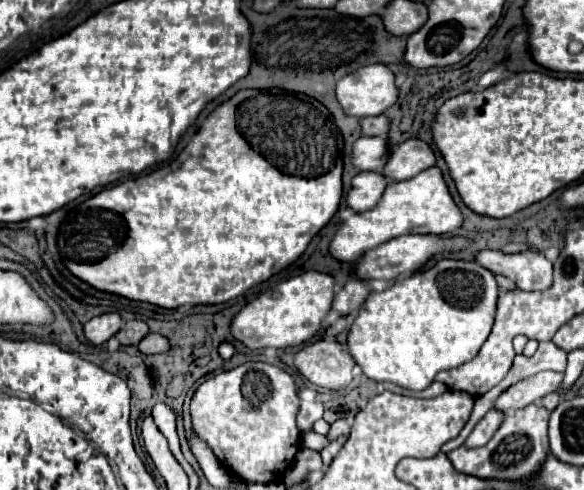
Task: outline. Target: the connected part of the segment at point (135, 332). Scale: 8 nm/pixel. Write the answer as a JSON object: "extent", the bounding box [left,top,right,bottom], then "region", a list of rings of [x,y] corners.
{"extent":[115,320,149,346],"region":[[[131,320],[131,322],[125,324],[125,328],[123,328],[121,332],[117,332],[115,338],[117,338],[119,344],[123,344],[123,346],[133,346],[133,344],[137,344],[139,340],[143,340],[147,334],[149,334],[149,328],[147,328],[145,322],[141,322],[141,320]]]}

